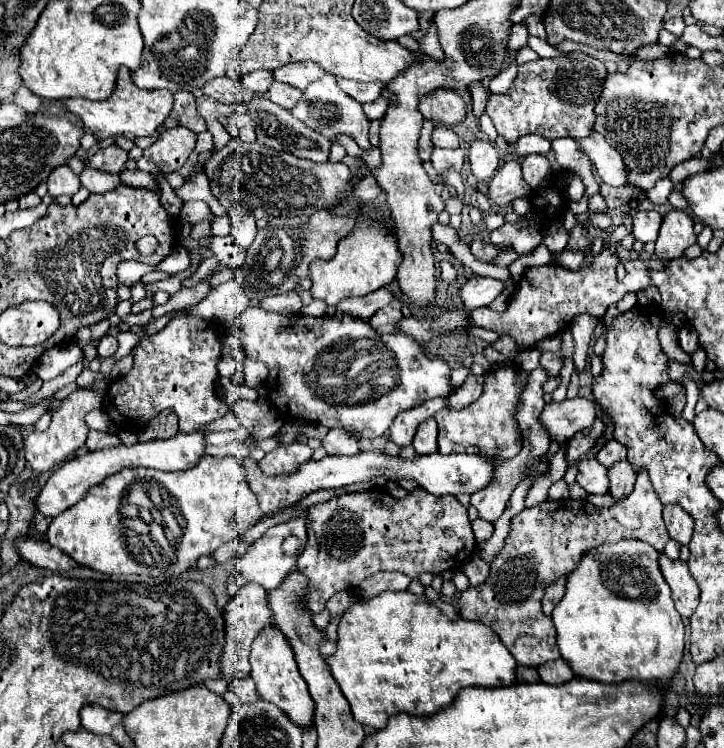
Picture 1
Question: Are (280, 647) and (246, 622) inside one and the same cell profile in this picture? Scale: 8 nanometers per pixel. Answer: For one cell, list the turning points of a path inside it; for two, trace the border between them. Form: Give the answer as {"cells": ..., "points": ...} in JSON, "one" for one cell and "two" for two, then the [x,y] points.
{"cells":"two","points":[[250,676],[251,666],[249,657],[252,642],[263,629],[269,626],[272,620]]}

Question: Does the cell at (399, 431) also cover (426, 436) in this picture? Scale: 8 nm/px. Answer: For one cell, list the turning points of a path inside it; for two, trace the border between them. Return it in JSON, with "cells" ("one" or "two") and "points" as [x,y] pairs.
{"cells":"two","points":[[412,445],[414,436],[416,435],[416,432],[418,431],[420,424],[422,424],[422,422],[425,422],[427,419],[434,417]]}

